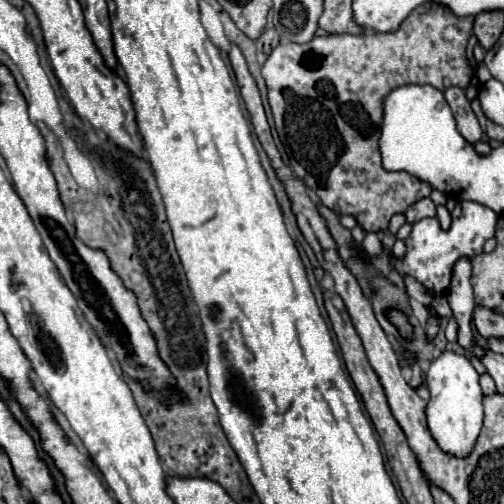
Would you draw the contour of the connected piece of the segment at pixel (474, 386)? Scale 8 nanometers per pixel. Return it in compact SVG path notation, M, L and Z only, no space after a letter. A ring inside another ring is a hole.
M442 352L432 364L426 374L426 386L430 390L430 400L426 406L428 428L436 444L444 454L466 458L470 456L478 434L484 422L484 408L482 408L482 390L478 384L478 372L470 364L466 356L456 352Z

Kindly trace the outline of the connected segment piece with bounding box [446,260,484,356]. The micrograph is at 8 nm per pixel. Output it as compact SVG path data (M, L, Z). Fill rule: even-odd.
M458 260L458 264L454 266L452 284L448 288L446 298L454 312L454 320L458 322L458 344L476 356L482 356L484 350L480 346L470 346L472 344L472 312L474 312L470 270L472 270L470 260Z

